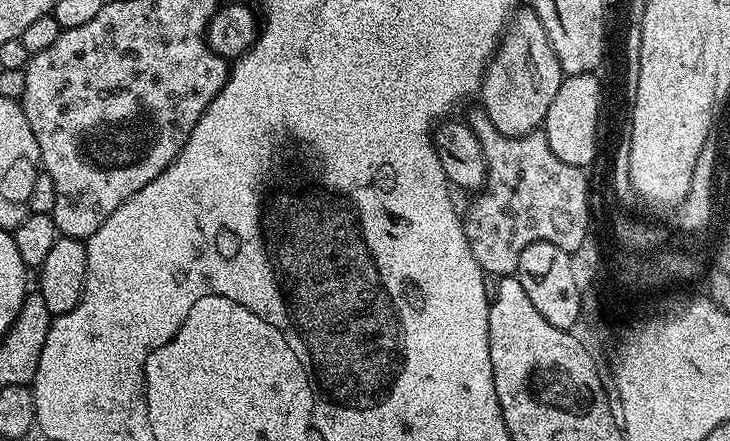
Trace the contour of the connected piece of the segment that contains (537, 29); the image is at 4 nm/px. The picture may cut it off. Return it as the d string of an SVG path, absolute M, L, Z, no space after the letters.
M521 6L513 12L495 54L488 61L488 69L480 79L478 100L484 103L482 111L499 132L525 136L543 125L550 102L554 102L554 94L558 94L558 86L562 86L564 78L558 54L554 54L554 46L550 46L550 38L546 38L538 14L531 7Z

